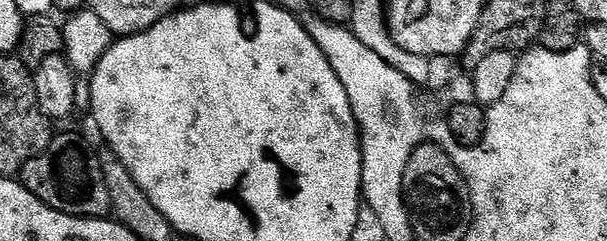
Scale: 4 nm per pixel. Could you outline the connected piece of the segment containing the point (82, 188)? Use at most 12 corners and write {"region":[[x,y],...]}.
{"region":[[58,132],[19,180],[55,211],[108,218],[98,154]]}

